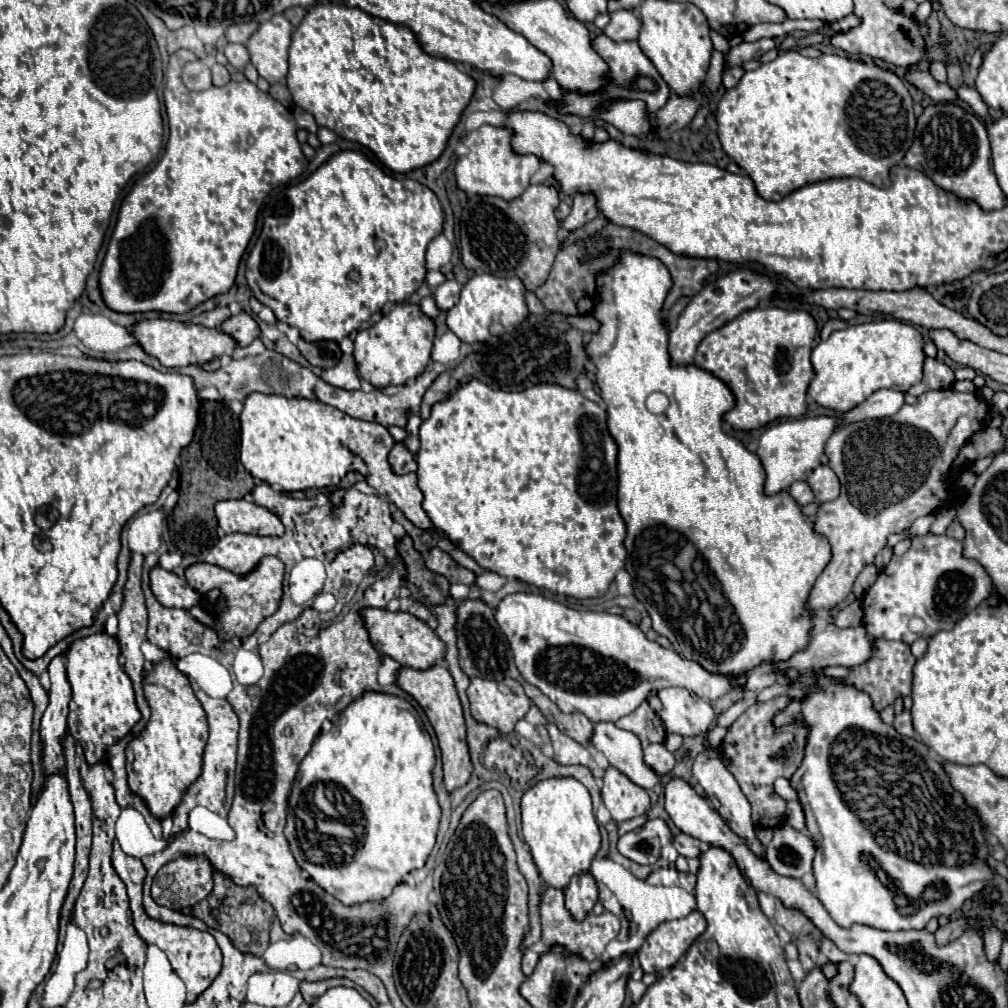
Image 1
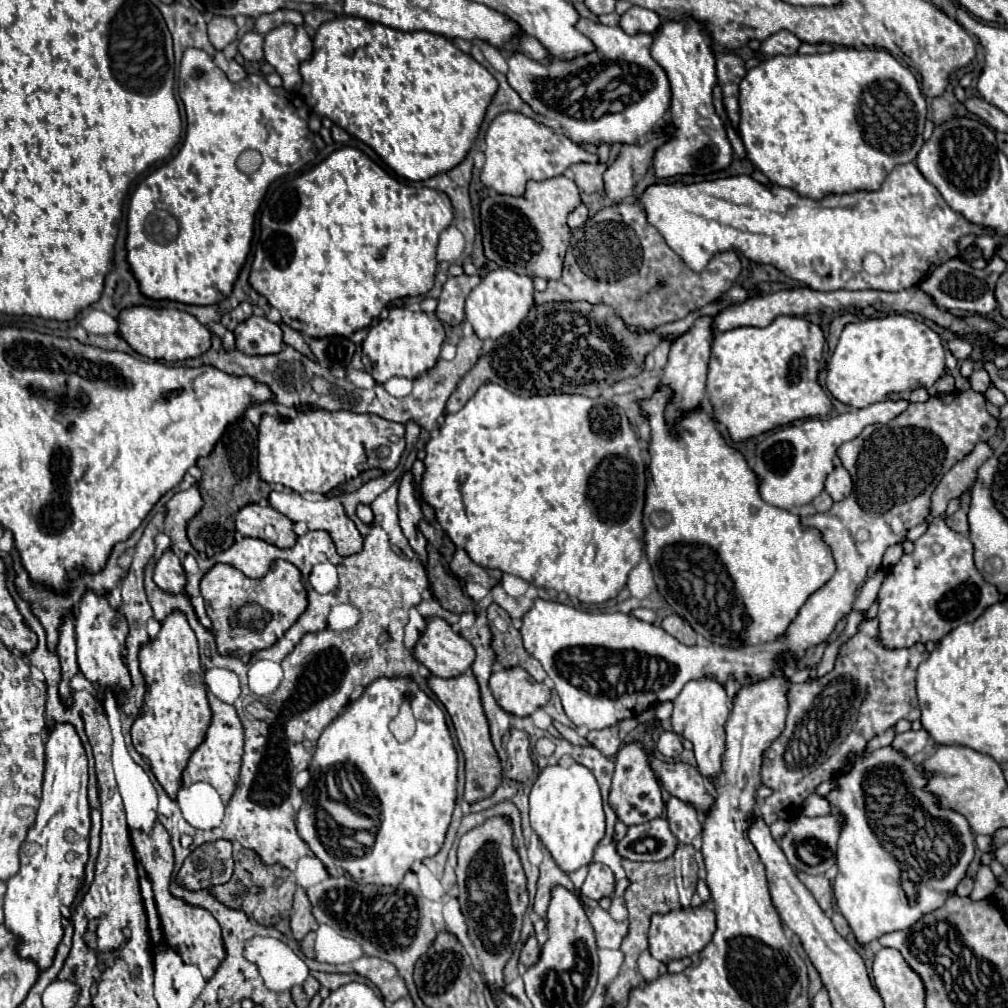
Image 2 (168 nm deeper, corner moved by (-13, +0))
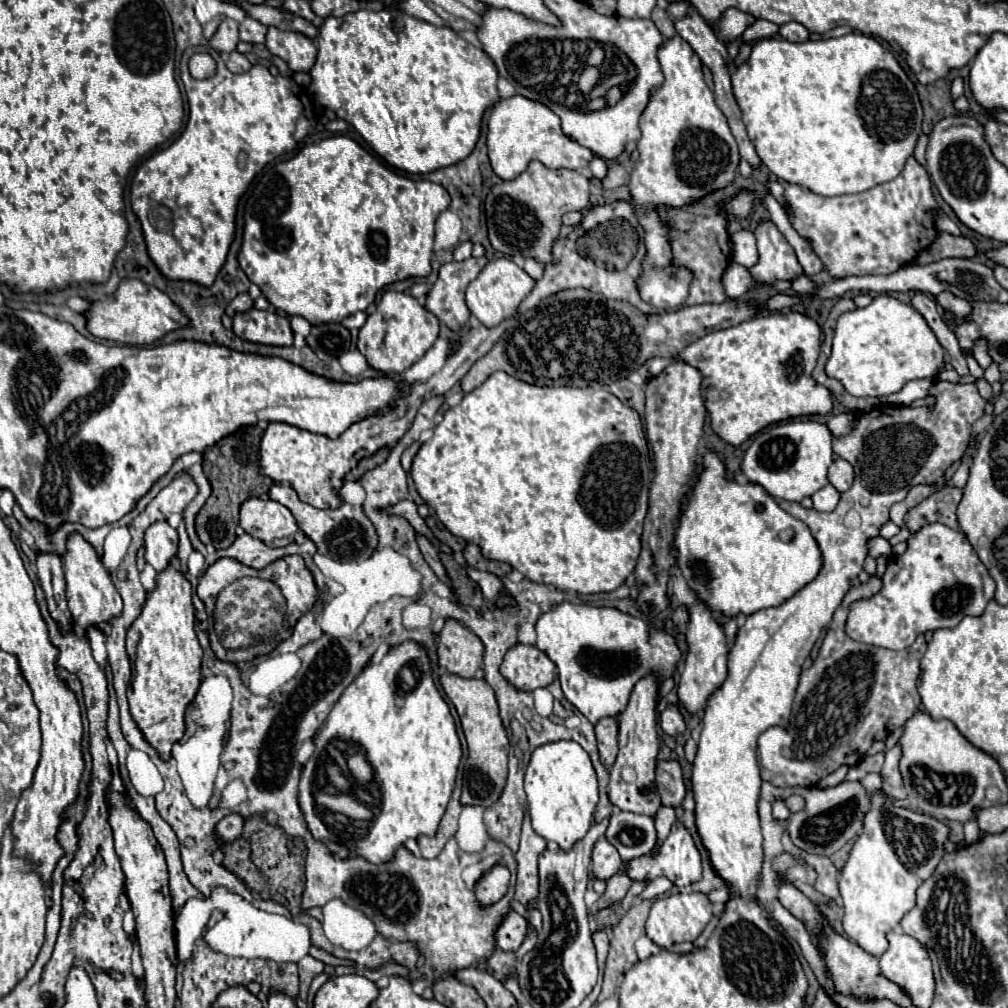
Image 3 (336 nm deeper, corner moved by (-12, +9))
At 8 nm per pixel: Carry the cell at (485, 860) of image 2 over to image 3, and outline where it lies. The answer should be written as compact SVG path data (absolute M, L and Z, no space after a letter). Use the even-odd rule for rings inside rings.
M502 863L490 867L474 885L474 895L478 905L480 907L494 905L496 901L500 901L500 897L504 897L504 893L508 893L508 887L510 887L508 867Z

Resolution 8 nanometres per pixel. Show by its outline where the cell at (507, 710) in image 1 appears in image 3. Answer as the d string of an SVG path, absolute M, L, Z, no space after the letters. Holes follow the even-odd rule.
M516 645L512 647L502 665L502 677L520 691L534 691L540 687L548 687L554 681L556 665L536 647Z

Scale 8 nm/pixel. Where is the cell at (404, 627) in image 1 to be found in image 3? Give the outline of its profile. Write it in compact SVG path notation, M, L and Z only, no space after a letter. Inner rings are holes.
M446 619L438 633L438 665L452 675L474 677L480 663L484 645L482 641L456 619Z

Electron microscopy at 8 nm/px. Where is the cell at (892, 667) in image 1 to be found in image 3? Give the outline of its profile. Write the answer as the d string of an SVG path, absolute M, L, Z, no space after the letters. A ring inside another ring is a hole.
M872 575L868 583L856 585L848 591L842 605L836 609L824 643L820 647L818 657L814 659L812 667L802 671L800 685L796 689L792 717L788 727L770 727L758 739L758 759L762 769L762 779L772 783L774 787L814 787L824 773L836 771L840 765L854 765L860 761L866 751L872 747L874 741L886 739L894 727L900 727L918 711L920 695L916 689L916 681L920 675L920 659L926 651L924 635L916 637L916 641L902 651L882 649L866 643L858 643L846 635L846 613L848 607L856 601L874 597L882 587L882 581Z

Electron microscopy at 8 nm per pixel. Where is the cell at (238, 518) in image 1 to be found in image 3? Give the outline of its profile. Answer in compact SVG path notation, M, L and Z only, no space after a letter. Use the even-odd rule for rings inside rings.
M256 497L244 501L240 507L240 527L248 535L264 541L268 547L286 547L294 541L298 531L296 519L284 505Z

